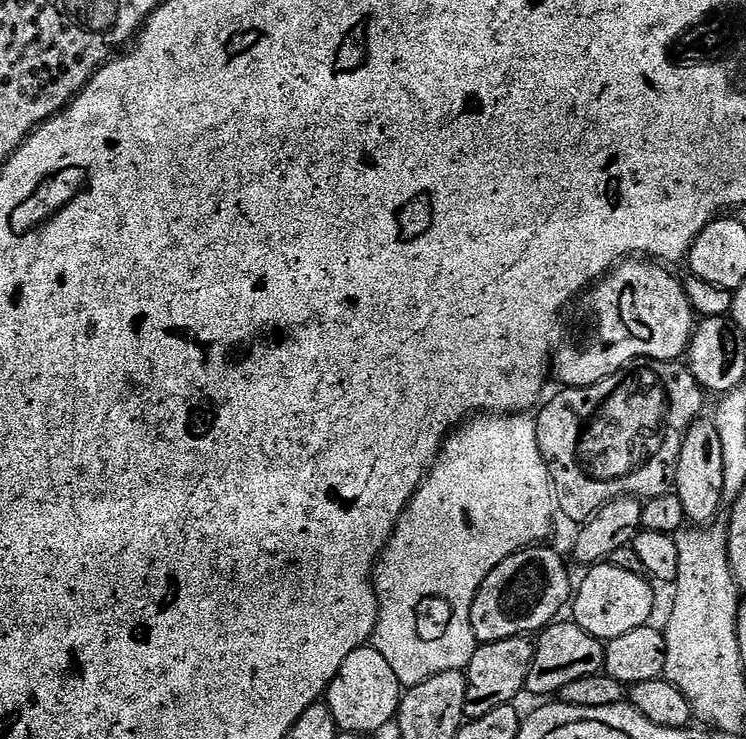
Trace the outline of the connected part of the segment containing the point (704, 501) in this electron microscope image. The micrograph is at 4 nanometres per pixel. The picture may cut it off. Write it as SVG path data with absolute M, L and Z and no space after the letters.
M701 418L688 427L682 442L682 454L676 467L676 497L682 502L685 517L693 525L707 526L717 519L716 511L725 503L722 486L722 441L711 419Z

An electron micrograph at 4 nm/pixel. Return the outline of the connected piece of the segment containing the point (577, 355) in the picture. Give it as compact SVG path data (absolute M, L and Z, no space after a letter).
M632 258L621 262L611 273L599 281L583 297L584 309L580 312L580 329L569 338L568 344L561 343L555 349L551 371L565 388L579 389L594 382L602 382L620 368L627 368L633 362L645 360L679 361L687 353L688 343L694 331L694 313L684 285L675 280L667 267L656 262L645 262Z

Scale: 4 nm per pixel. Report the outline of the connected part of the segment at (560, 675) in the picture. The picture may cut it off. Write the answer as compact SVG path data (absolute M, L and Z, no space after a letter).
M553 622L539 633L534 647L536 653L530 662L530 674L524 683L525 689L536 696L552 698L560 693L562 686L575 682L578 678L599 676L604 672L605 641L586 634L575 622L560 624Z

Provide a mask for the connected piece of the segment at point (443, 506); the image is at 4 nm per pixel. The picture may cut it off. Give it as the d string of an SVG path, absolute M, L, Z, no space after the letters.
M484 414L479 418L472 418L463 426L457 427L444 442L440 455L436 457L431 470L424 478L424 483L418 486L418 490L412 495L412 501L408 508L400 515L400 522L392 531L392 539L388 541L382 555L377 559L374 569L374 583L376 585L376 597L380 603L380 613L376 623L376 635L374 646L384 654L386 662L394 670L394 674L400 678L401 685L411 686L421 684L431 676L442 674L446 670L444 664L444 652L460 652L464 648L464 636L472 636L472 623L470 622L470 610L472 609L472 597L478 594L480 582L485 580L490 570L494 570L496 564L501 564L506 556L512 556L522 548L529 547L530 542L544 542L552 532L552 512L554 516L554 493L552 491L552 479L544 466L542 454L536 451L536 421L524 414Z

